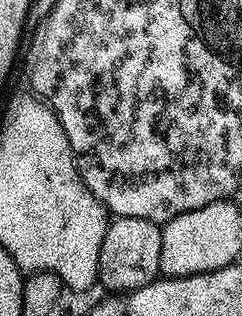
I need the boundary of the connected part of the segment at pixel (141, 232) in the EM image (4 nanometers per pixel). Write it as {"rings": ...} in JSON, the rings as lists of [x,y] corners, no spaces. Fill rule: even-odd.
{"rings":[[[115,217],[105,231],[105,239],[101,239],[101,255],[99,256],[98,284],[104,285],[107,291],[130,291],[145,287],[160,276],[161,270],[161,235],[162,228],[149,219],[133,219],[132,217]]]}

